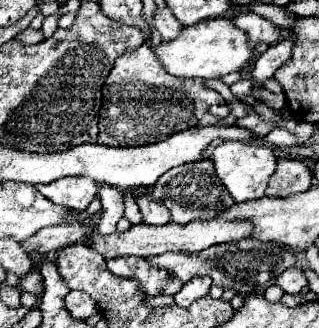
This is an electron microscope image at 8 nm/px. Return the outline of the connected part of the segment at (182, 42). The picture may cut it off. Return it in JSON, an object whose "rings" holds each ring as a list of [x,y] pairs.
{"rings":[[[214,18],[194,24],[192,28],[182,28],[180,36],[168,42],[160,42],[154,48],[164,70],[178,78],[222,78],[234,70],[240,70],[250,58],[252,48],[248,46],[248,36],[238,30],[230,18]]]}

